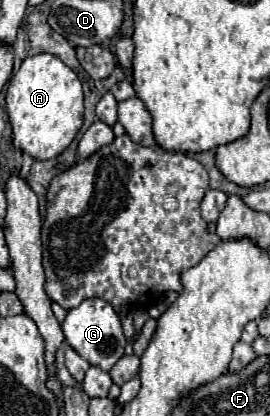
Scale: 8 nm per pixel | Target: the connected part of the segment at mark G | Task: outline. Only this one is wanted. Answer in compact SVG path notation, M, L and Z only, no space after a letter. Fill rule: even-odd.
M100 298L84 300L78 308L68 310L68 314L60 326L64 332L64 342L72 350L76 350L84 360L88 360L92 366L98 366L104 372L108 372L124 356L126 338L122 332L120 318L114 312L114 308Z

